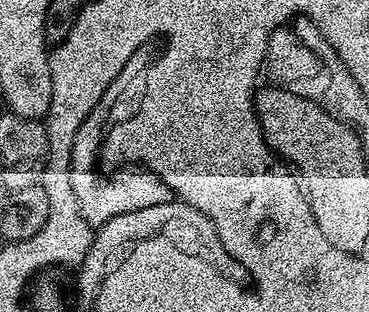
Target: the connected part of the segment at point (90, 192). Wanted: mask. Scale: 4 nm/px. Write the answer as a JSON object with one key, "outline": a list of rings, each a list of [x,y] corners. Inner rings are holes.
{"outline":[[[96,120],[85,123],[82,132],[76,132],[71,144],[71,182],[73,195],[77,199],[77,207],[81,215],[91,224],[98,227],[109,223],[116,215],[125,215],[125,211],[141,211],[141,207],[157,207],[169,203],[173,194],[162,179],[150,171],[143,171],[136,176],[117,177],[115,181],[99,180],[91,173],[91,165],[98,160],[95,156],[96,136],[99,126]]]}

